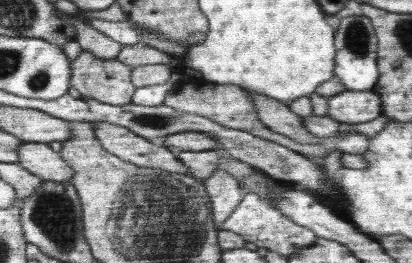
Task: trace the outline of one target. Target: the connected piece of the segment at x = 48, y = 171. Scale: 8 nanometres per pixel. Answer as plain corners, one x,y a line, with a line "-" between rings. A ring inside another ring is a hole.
23,143
16,154
19,154
20,166
43,180
64,182
75,176
75,171
49,144

